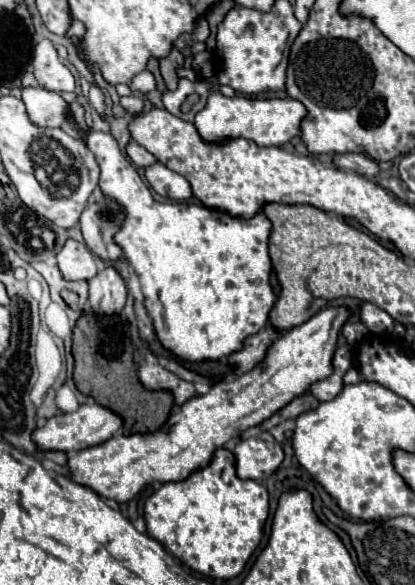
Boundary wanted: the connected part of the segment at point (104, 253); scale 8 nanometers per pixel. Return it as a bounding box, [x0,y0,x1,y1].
[79,198,127,260]

